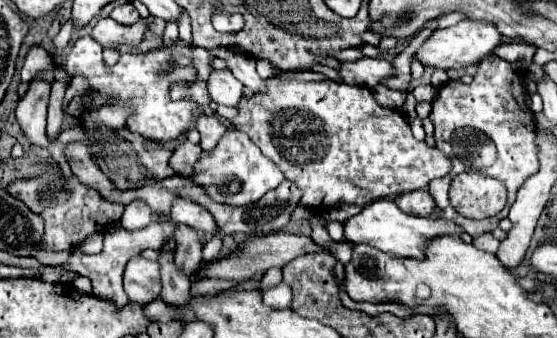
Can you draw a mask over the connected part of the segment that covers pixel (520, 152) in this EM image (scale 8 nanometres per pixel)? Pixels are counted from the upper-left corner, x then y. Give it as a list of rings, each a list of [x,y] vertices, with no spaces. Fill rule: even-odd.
[[[486,56],[478,64],[478,72],[474,74],[470,84],[462,80],[448,80],[432,100],[430,120],[434,124],[436,148],[446,152],[452,162],[452,170],[446,178],[436,178],[430,182],[428,190],[436,202],[436,216],[448,218],[460,224],[472,238],[478,238],[498,226],[502,218],[508,216],[508,210],[516,198],[518,188],[526,182],[526,178],[534,176],[538,162],[538,144],[536,144],[536,124],[532,110],[528,108],[528,92],[524,86],[524,78],[520,72],[512,68],[510,62],[498,56]],[[462,172],[482,172],[484,176],[500,180],[508,190],[508,204],[504,210],[492,218],[470,220],[454,210],[448,198],[448,188],[454,176]]]

